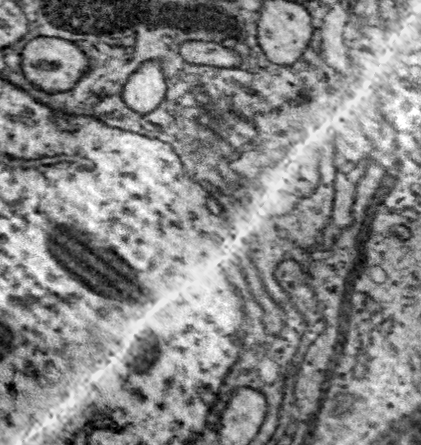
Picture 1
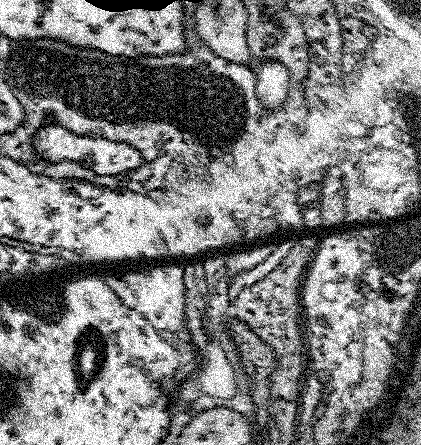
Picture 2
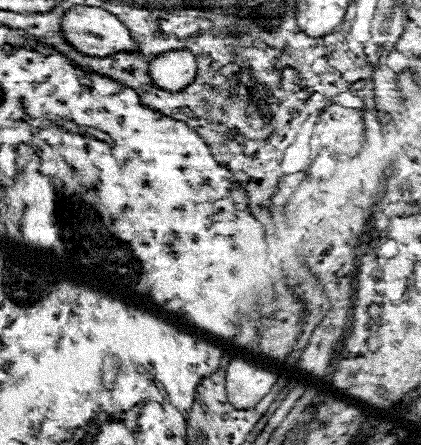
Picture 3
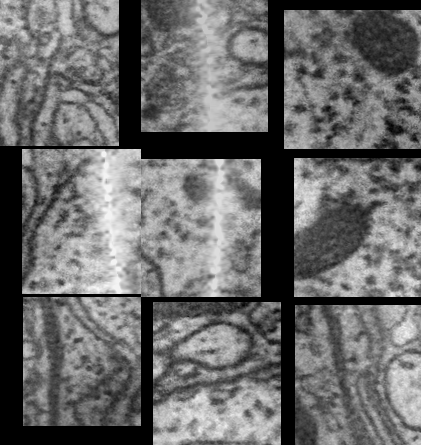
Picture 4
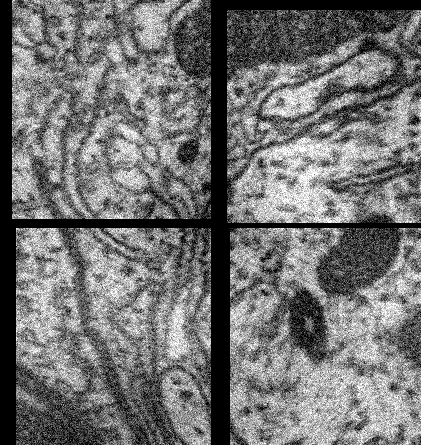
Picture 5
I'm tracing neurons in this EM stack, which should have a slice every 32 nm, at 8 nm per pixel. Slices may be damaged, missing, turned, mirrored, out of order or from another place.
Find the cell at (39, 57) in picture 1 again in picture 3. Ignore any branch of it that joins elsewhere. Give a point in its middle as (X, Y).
(95, 32)

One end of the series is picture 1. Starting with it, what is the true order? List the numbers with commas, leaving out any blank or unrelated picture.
1, 3, 4, 5, 2

